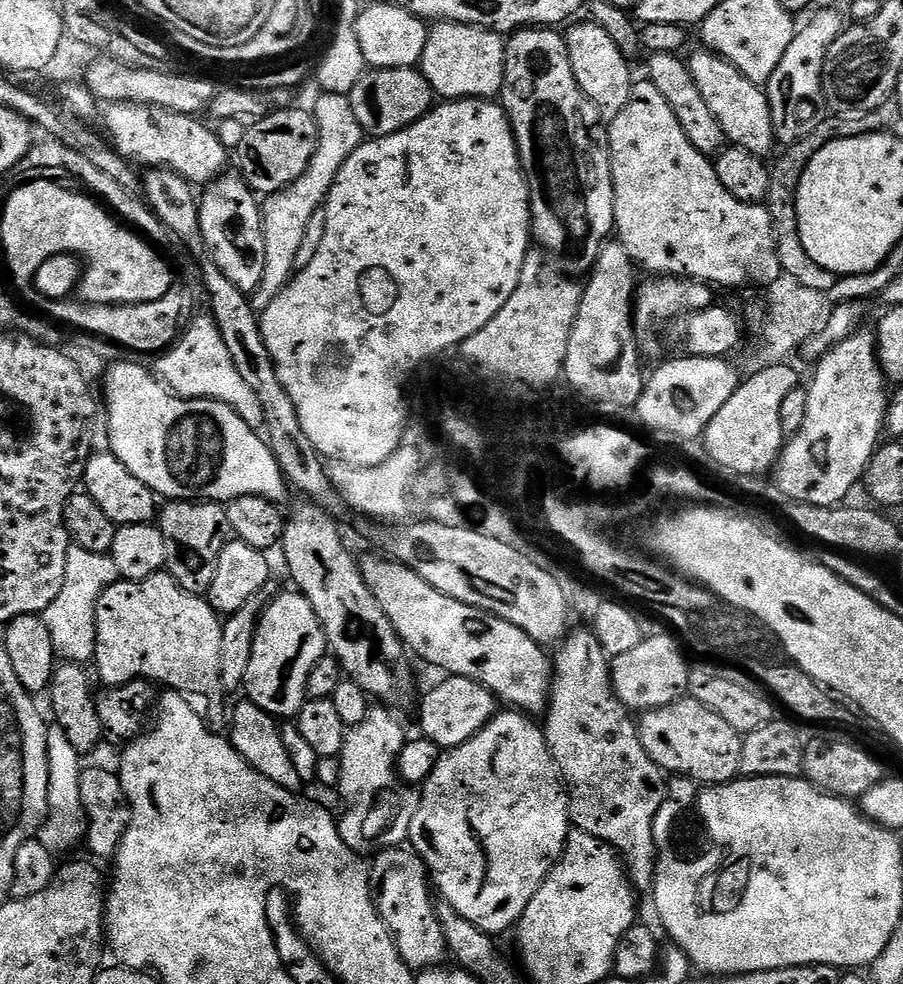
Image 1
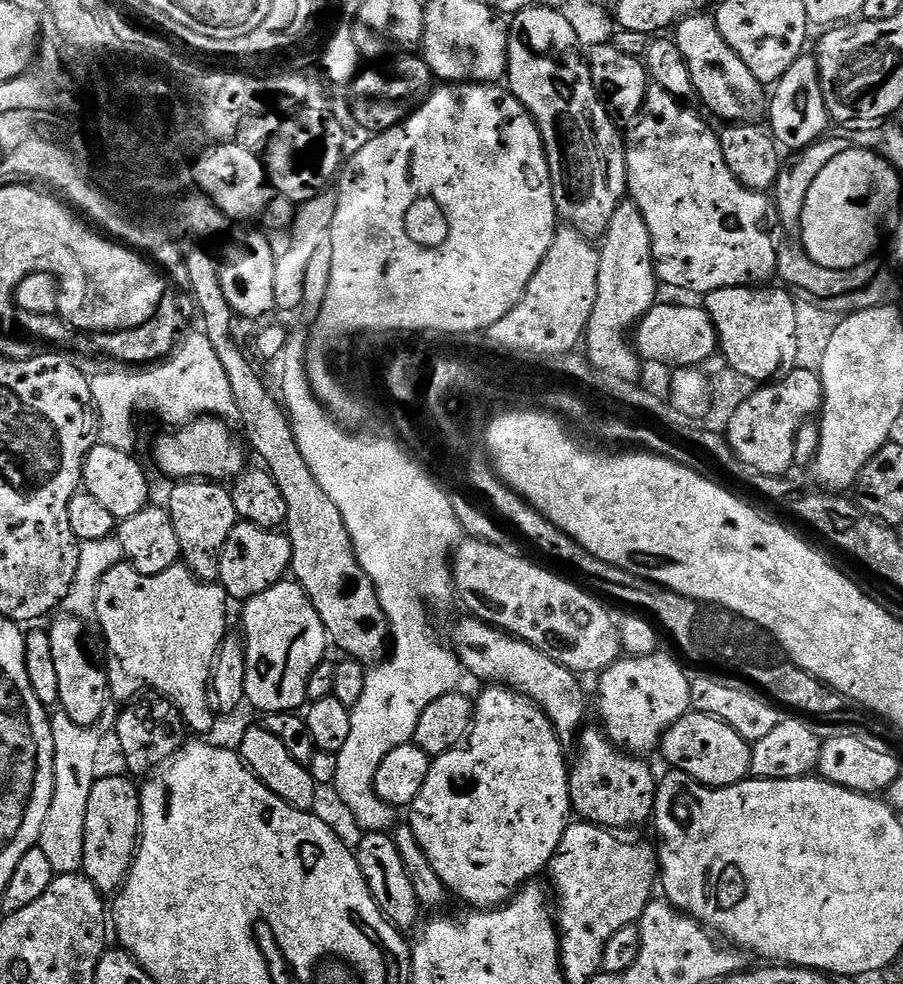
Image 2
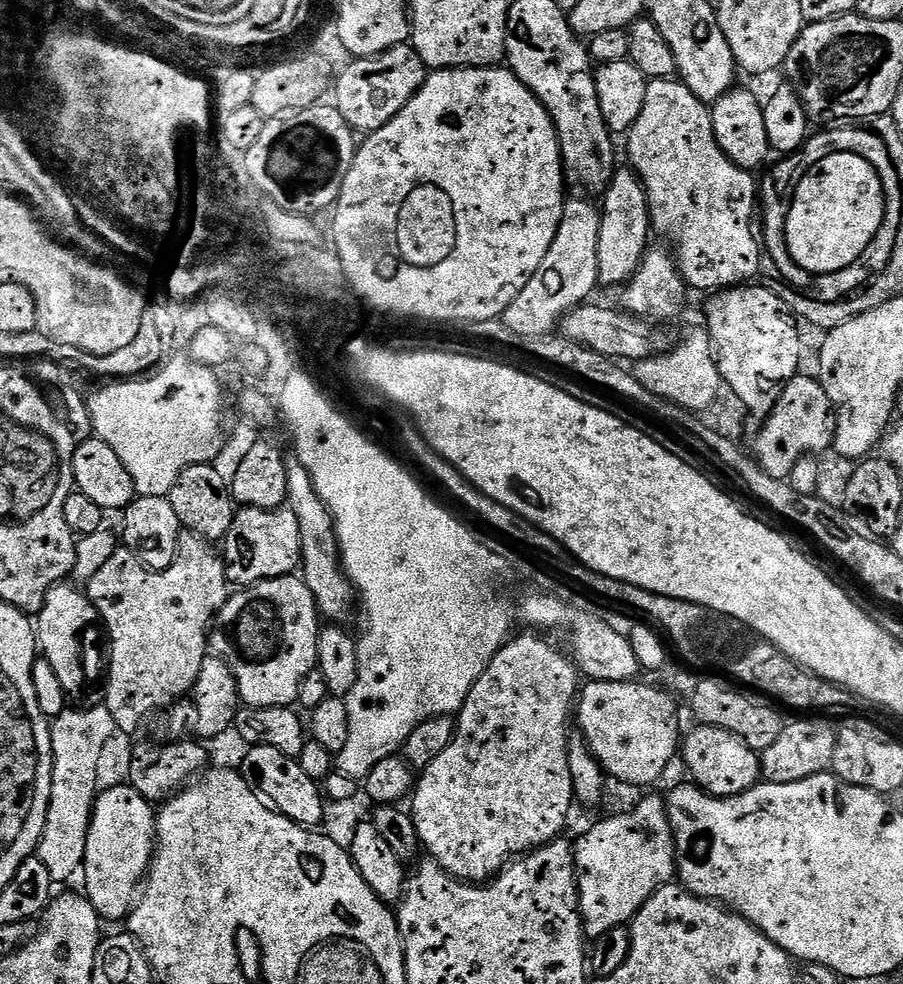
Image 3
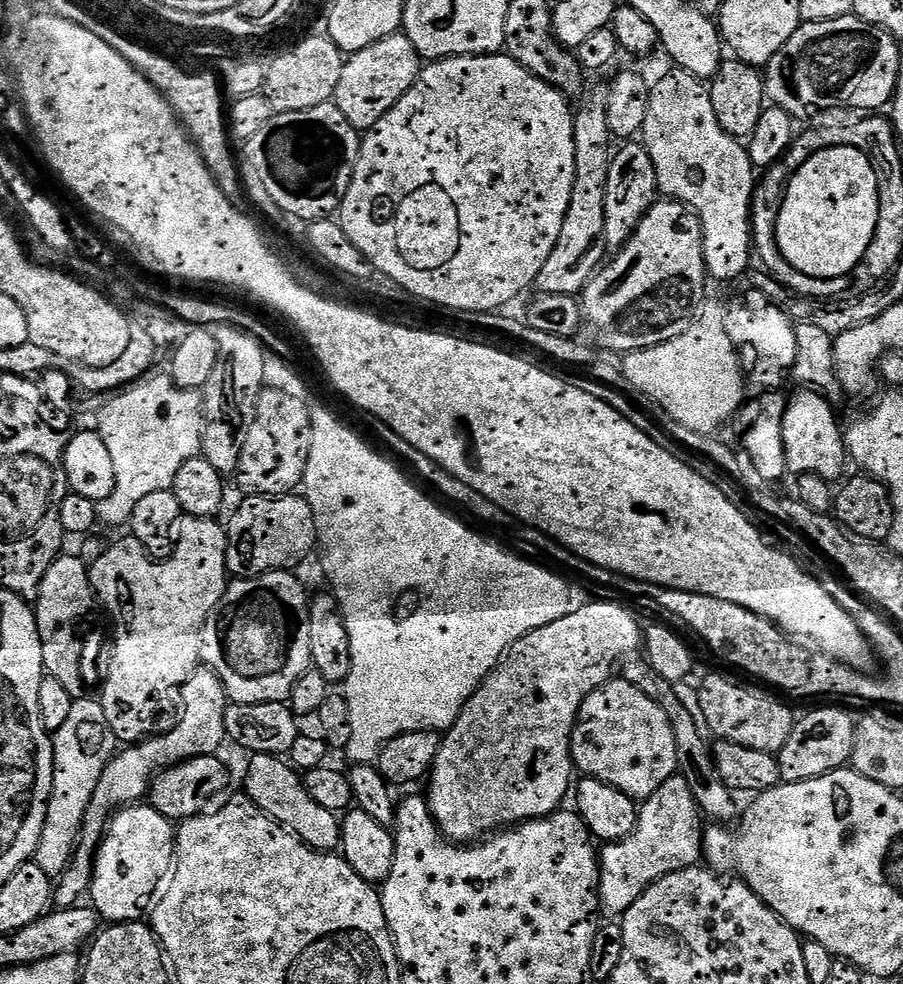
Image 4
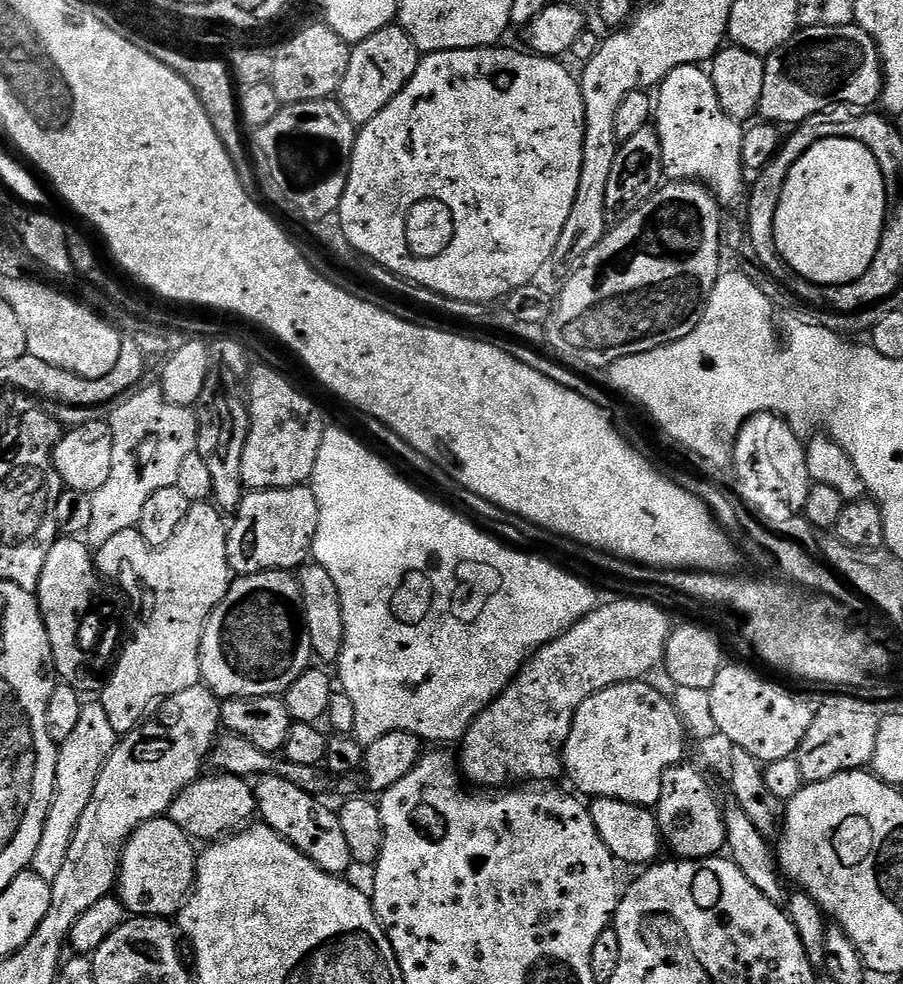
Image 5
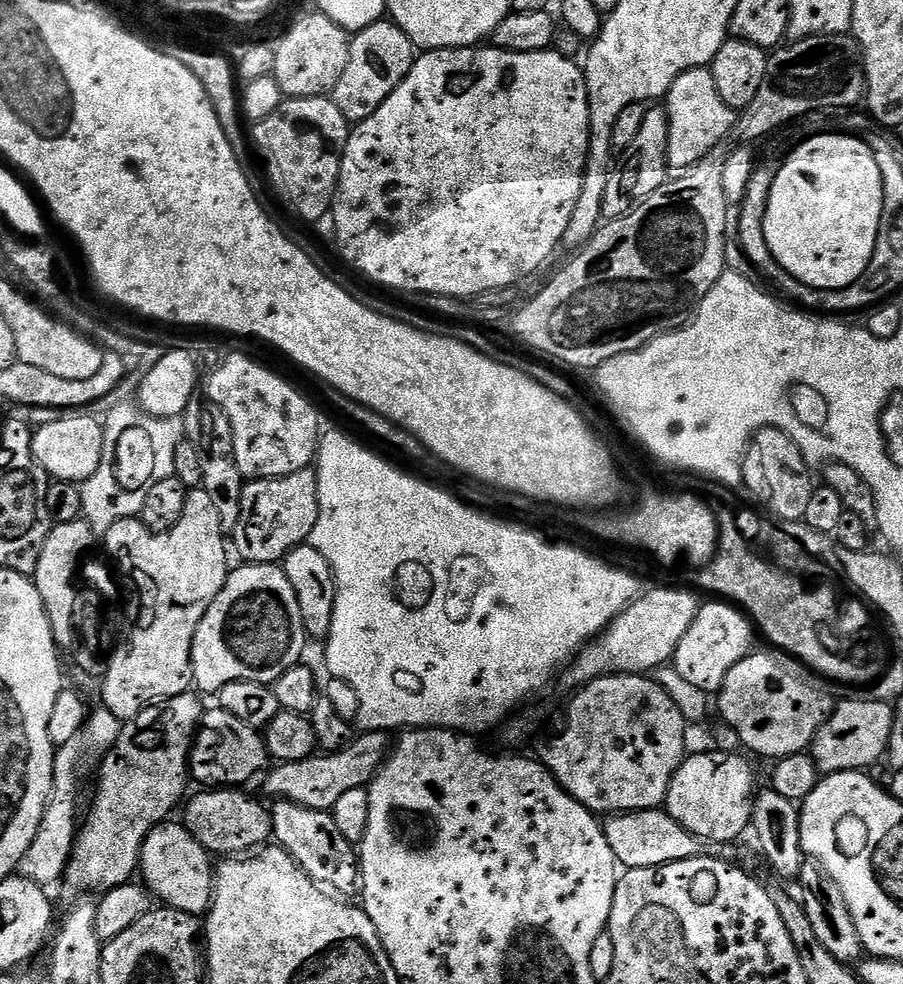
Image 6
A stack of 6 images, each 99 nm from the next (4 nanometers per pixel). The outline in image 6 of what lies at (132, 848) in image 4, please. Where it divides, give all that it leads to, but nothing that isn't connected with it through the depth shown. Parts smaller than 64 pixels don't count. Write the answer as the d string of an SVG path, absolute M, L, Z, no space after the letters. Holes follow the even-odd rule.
M165 822L146 838L140 851L142 883L161 905L203 917L212 906L214 891L213 857L192 837L183 823ZM213 863L213 864L212 864Z

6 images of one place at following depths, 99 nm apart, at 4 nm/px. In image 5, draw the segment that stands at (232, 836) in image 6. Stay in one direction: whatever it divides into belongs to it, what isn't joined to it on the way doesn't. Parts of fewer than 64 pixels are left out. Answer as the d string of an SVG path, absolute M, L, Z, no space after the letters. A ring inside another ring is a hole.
M227 774L208 775L201 775L199 780L186 786L186 790L182 790L178 798L174 798L166 813L167 819L172 820L174 826L181 828L196 842L215 842L243 829L257 815L256 794L253 785L245 777Z

